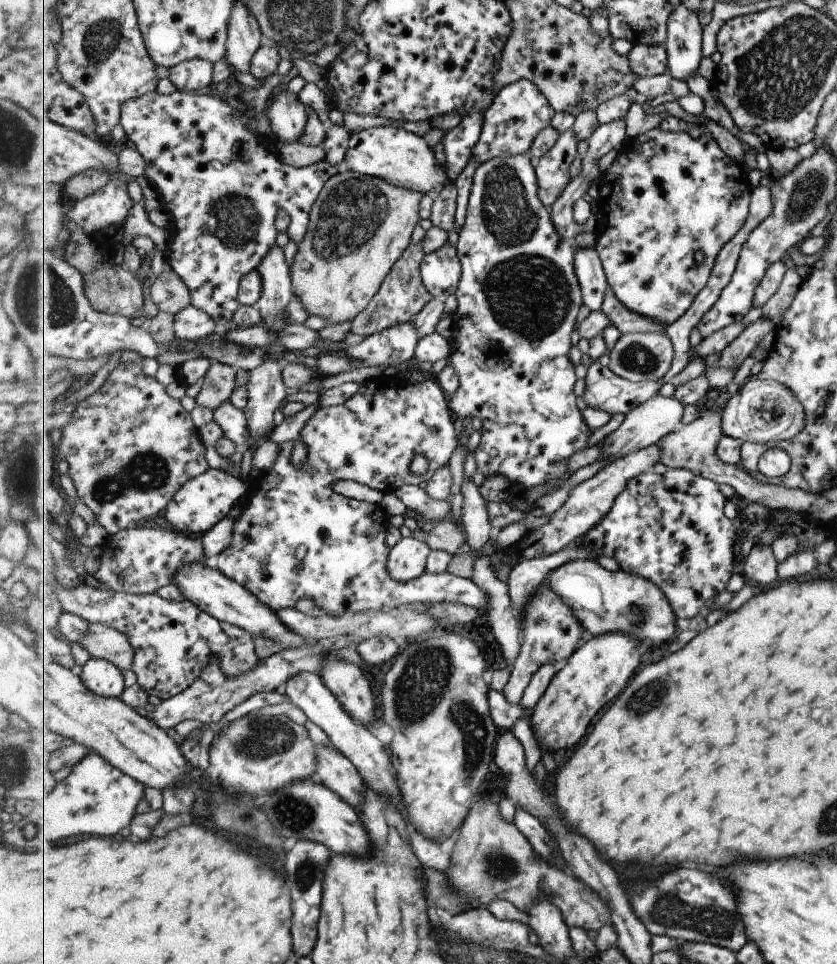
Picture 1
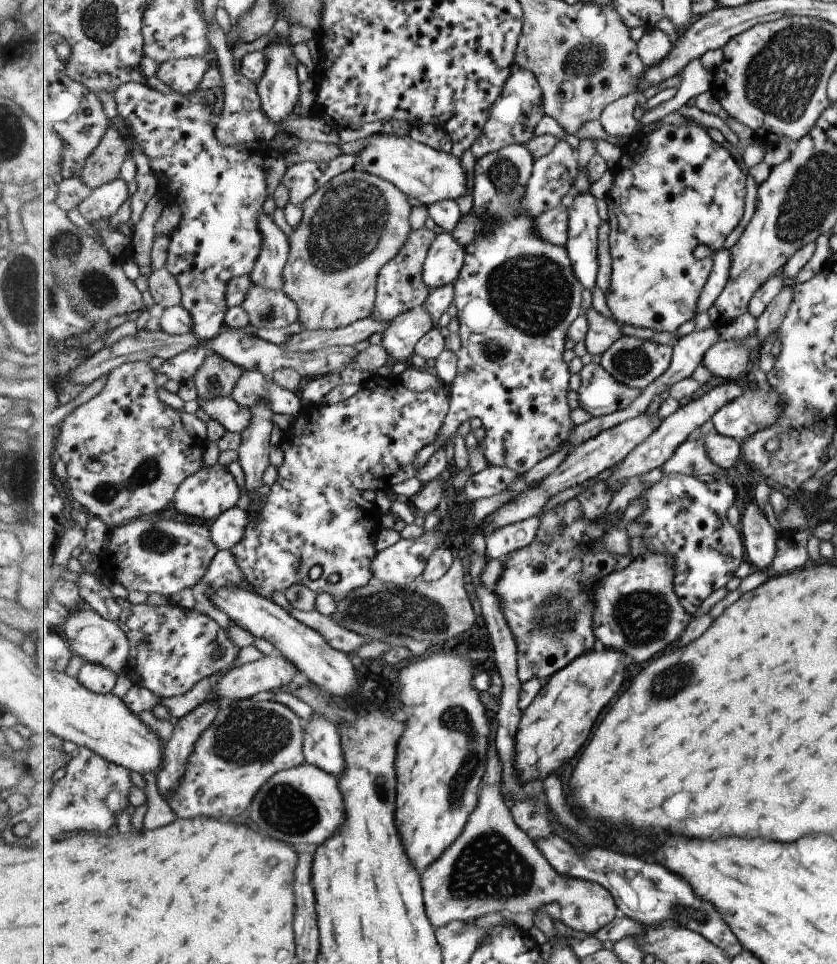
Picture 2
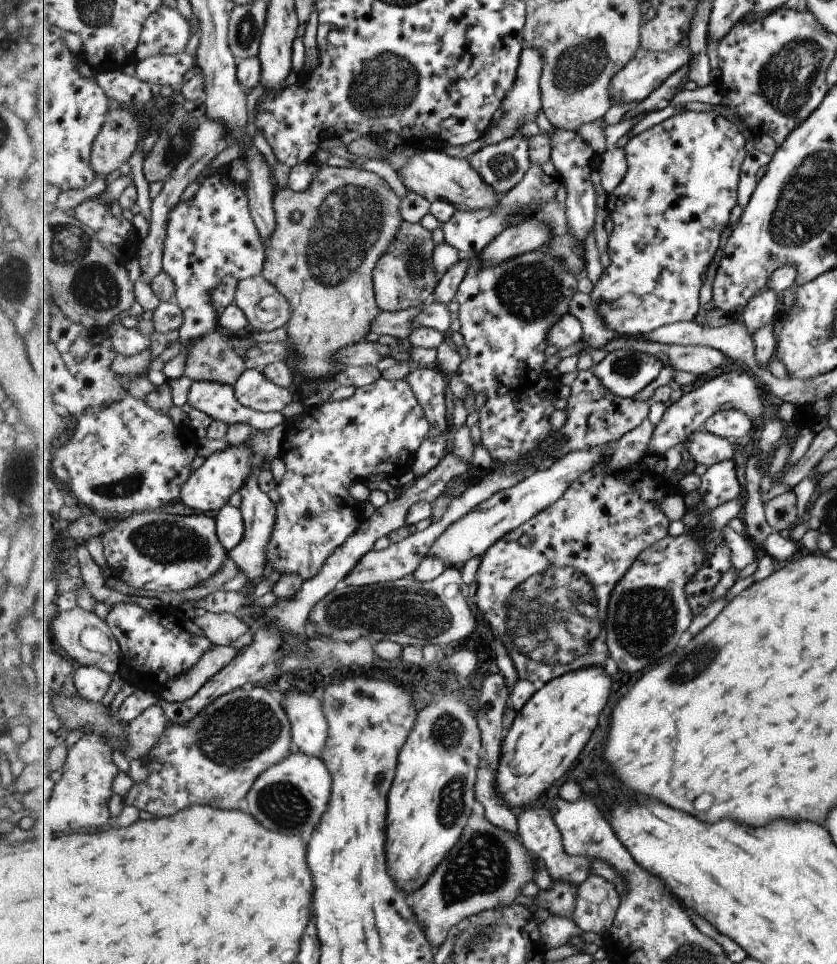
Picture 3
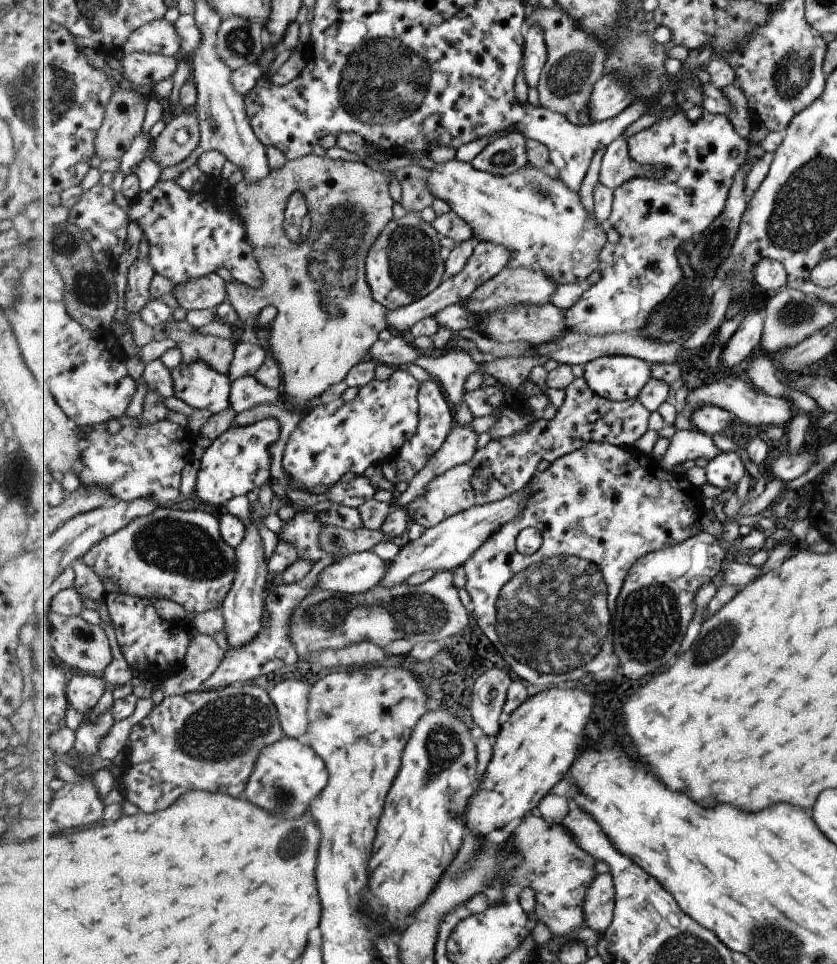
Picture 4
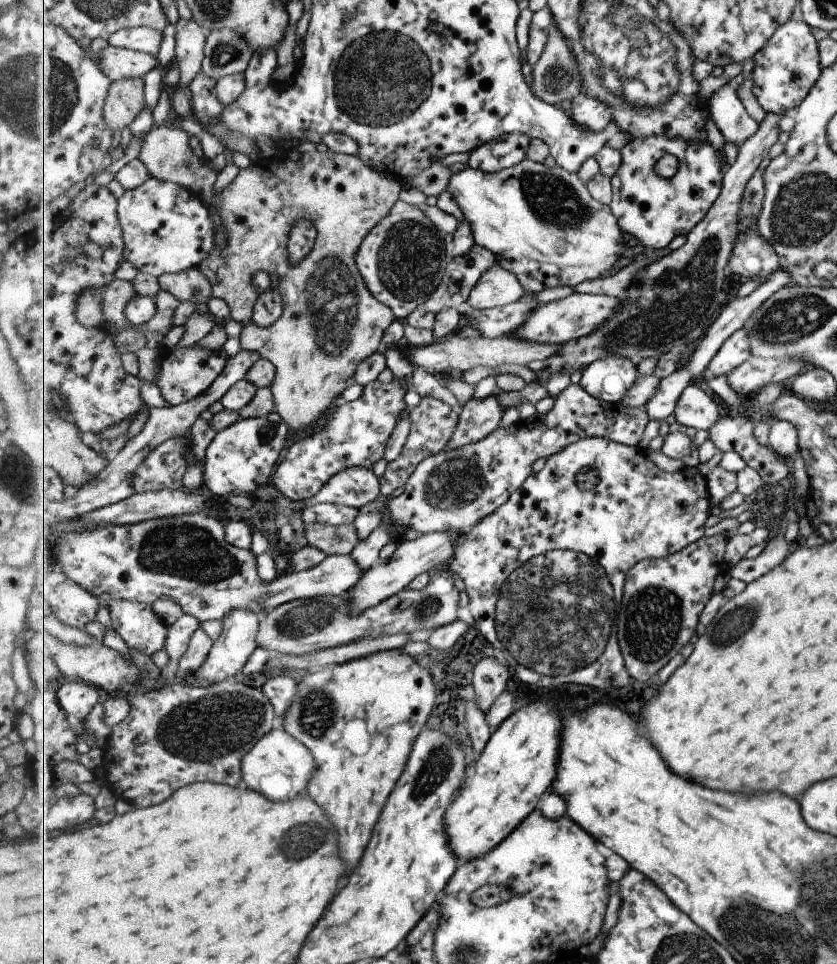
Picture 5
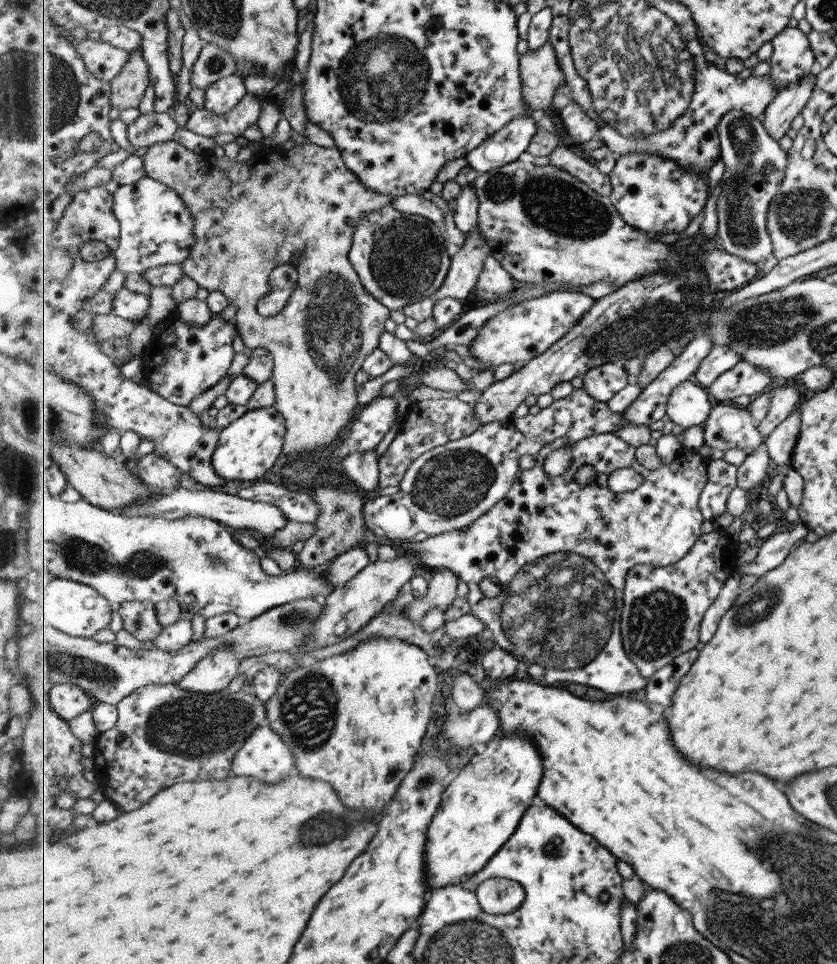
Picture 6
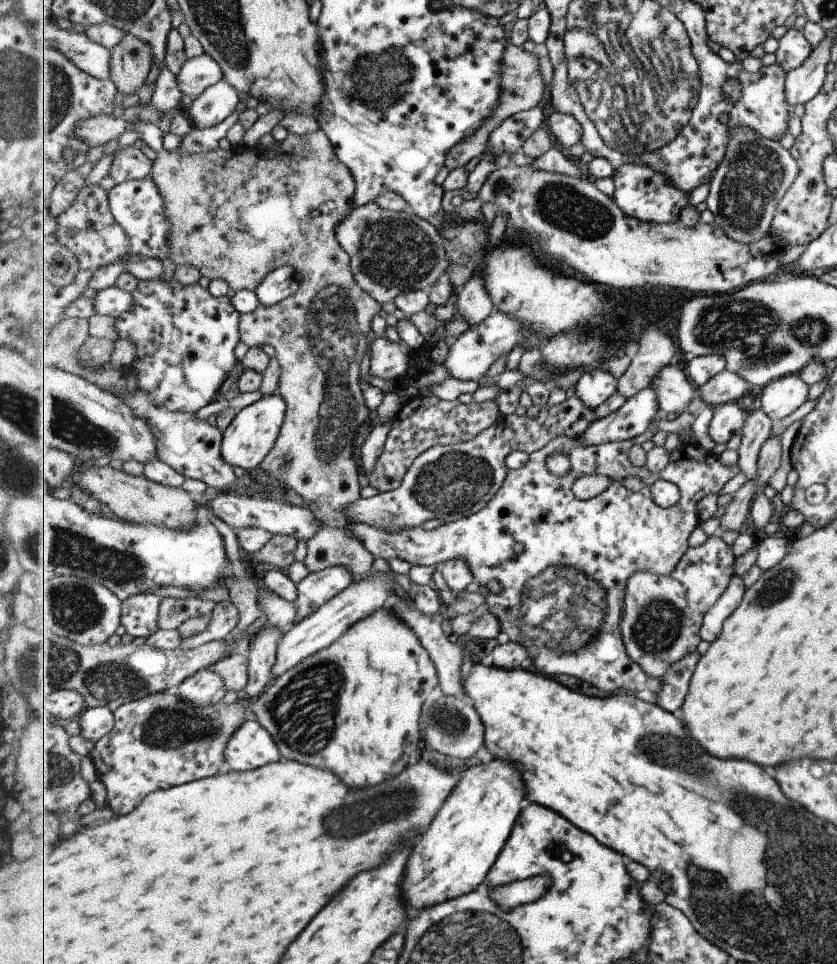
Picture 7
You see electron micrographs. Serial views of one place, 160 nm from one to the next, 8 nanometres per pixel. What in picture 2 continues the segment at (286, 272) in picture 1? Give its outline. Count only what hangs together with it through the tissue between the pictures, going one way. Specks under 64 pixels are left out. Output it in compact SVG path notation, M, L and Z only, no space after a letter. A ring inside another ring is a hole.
M263 211L260 212L260 229L264 244L251 274L252 282L273 290L283 289L282 274L290 255L288 236L277 226L273 216Z

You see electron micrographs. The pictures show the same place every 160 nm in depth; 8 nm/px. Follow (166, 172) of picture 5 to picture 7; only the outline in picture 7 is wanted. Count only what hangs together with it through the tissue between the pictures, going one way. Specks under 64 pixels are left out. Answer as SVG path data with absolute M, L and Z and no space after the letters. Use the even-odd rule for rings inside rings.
M317 129L315 132L308 134L308 135L302 135L302 136L297 136L297 134L289 134L289 137L287 140L285 140L283 143L280 144L280 147L277 150L259 150L256 148L251 148L251 150L245 150L245 149L239 149L235 148L232 150L223 150L223 148L219 148L219 150L213 150L210 152L205 152L205 153L200 153L200 154L179 154L179 152L176 151L169 151L164 149L163 151L159 152L157 157L154 160L154 168L152 169L152 175L151 178L156 182L157 187L160 189L161 196L164 197L165 200L165 205L168 208L168 220L173 224L173 230L171 231L171 234L169 234L169 246L171 246L172 253L171 253L171 260L177 265L185 265L189 264L189 266L195 266L199 272L201 272L201 275L207 278L209 281L217 280L217 278L221 280L225 280L227 284L229 284L229 288L234 290L235 292L240 291L240 290L251 290L255 292L259 286L263 283L263 280L265 280L266 274L271 274L273 270L277 270L277 268L282 267L284 265L288 266L293 266L295 268L295 271L297 271L300 274L301 278L301 283L299 286L299 290L295 292L290 298L287 298L286 300L283 300L282 302L279 302L279 304L275 304L275 306L263 306L259 305L253 312L247 313L247 314L242 314L240 316L240 334L241 334L241 342L243 342L247 347L261 347L265 345L270 345L271 347L274 348L276 351L276 358L281 364L281 372L282 376L280 379L280 384L279 384L279 389L278 393L284 398L286 404L287 404L287 411L286 411L286 416L285 416L285 421L284 421L284 427L281 430L280 438L276 442L276 447L273 448L272 452L269 454L268 458L264 461L263 464L261 464L262 470L269 475L271 478L275 478L277 482L281 482L281 484L285 484L286 489L291 489L295 493L298 493L300 496L303 496L307 502L309 502L309 510L315 514L315 517L321 524L321 530L317 530L317 534L313 536L313 539L307 540L307 545L308 545L308 556L304 559L304 564L307 566L307 569L309 570L309 573L315 573L319 572L319 570L325 570L325 568L332 568L333 566L345 566L347 570L351 570L355 576L363 576L363 574L367 574L367 572L372 572L373 569L373 562L375 562L375 557L373 557L373 554L369 552L369 548L365 548L364 541L361 540L359 536L355 536L353 534L353 516L349 516L349 508L353 506L357 502L357 500L361 500L361 489L363 486L359 486L357 482L363 482L363 480L359 480L359 470L357 472L349 472L349 470L355 470L355 468L359 468L357 466L357 460L355 460L355 456L351 456L353 454L353 446L355 446L355 438L359 438L359 430L361 429L361 426L365 424L365 420L370 420L369 416L371 416L371 410L368 408L368 405L365 402L364 398L364 392L361 392L361 370L359 370L359 366L361 366L361 359L363 356L365 356L365 352L367 352L367 345L371 343L370 340L367 339L367 334L369 332L373 331L373 320L379 316L379 312L381 312L381 304L373 298L373 296L370 296L363 288L360 288L360 285L357 284L356 282L356 277L355 274L352 272L352 264L351 264L351 258L349 257L349 254L345 252L343 249L343 246L341 246L340 241L338 240L337 237L337 231L340 228L341 224L345 222L353 214L353 212L356 211L357 204L356 204L356 178L353 177L352 170L348 168L347 165L344 164L343 161L340 160L339 157L337 157L336 154L336 148L333 145L333 142L329 140L329 136L322 130L322 129ZM287 321L289 324L291 324L291 328L288 332L283 332L281 330L281 322Z

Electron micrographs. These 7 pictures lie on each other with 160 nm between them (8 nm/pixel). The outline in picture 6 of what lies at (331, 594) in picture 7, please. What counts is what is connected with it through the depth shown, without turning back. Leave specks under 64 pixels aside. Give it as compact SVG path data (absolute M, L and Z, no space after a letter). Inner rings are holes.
M364 546L351 548L344 556L339 556L334 564L329 566L323 573L329 576L333 586L344 586L351 581L359 572L369 565L369 554Z

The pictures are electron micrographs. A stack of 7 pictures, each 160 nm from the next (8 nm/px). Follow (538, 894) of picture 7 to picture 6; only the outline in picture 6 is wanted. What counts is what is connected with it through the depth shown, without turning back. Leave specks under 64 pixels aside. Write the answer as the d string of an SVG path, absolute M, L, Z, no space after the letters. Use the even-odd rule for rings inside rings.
M493 877L481 882L477 888L477 898L480 906L488 914L512 914L525 902L525 888L505 877Z

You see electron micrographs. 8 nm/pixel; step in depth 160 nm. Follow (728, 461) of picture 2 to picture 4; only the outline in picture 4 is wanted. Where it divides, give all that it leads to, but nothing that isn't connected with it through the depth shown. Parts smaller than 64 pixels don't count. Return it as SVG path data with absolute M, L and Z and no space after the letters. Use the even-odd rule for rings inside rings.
M697 428L676 431L669 442L669 447L661 460L666 471L671 471L671 468L677 464L685 464L697 458L708 458L710 462L722 453L711 435Z

